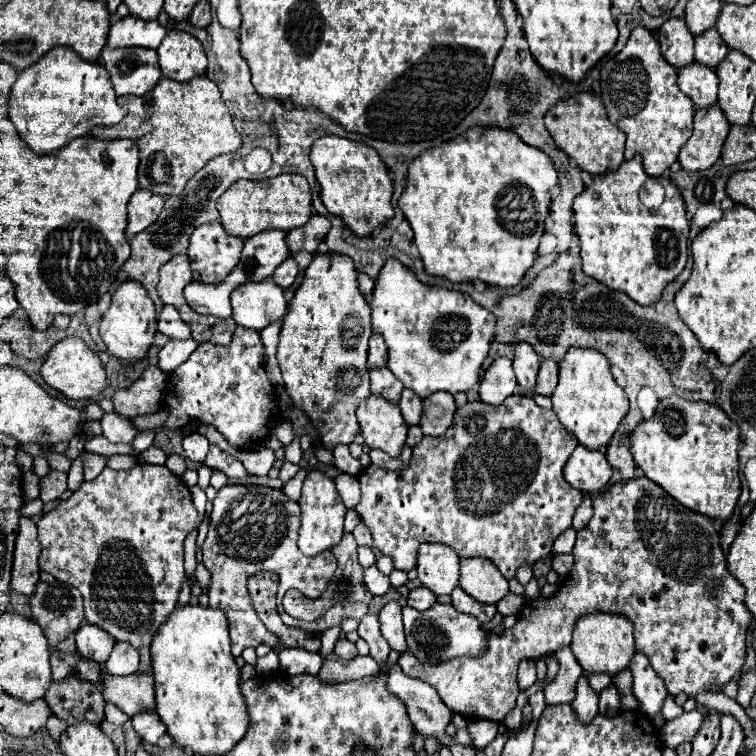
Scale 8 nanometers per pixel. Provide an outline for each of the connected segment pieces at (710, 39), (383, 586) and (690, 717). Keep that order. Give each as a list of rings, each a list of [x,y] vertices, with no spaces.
[[[715,28],[703,32],[703,36],[695,36],[695,60],[701,64],[707,64],[709,68],[715,68],[725,56],[729,48],[723,44],[723,38]]]
[[[375,564],[365,570],[365,584],[367,584],[367,588],[369,588],[375,596],[383,596],[383,594],[387,594],[387,590],[391,588],[389,576],[381,574]]]
[[[693,710],[693,712],[685,712],[683,716],[665,722],[667,726],[663,726],[661,736],[663,736],[663,744],[665,744],[665,736],[667,736],[667,748],[669,746],[679,746],[683,742],[693,742],[695,732],[699,732],[701,724],[703,724],[703,714]]]

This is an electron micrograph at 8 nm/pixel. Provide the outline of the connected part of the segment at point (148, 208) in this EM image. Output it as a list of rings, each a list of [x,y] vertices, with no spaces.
[[[137,190],[129,200],[129,224],[127,224],[127,238],[133,240],[139,232],[143,232],[147,226],[151,226],[161,208],[163,208],[163,196],[153,194],[151,190]]]

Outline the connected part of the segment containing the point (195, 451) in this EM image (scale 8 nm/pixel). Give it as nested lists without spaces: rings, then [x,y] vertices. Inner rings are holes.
[[[199,432],[185,434],[183,450],[185,450],[187,458],[191,458],[195,462],[203,462],[205,456],[207,456],[207,450],[209,450],[209,440],[203,434],[199,434]]]

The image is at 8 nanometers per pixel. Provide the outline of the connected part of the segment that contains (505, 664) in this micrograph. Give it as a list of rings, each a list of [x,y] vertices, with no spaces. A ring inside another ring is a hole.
[[[633,478],[609,486],[603,494],[593,498],[593,518],[577,532],[573,548],[575,564],[569,578],[549,598],[527,600],[519,612],[517,624],[505,634],[491,634],[487,654],[481,658],[457,658],[445,664],[419,664],[415,656],[403,652],[399,664],[407,676],[431,684],[441,700],[453,712],[467,720],[493,720],[497,724],[515,708],[517,694],[517,664],[523,658],[537,658],[553,654],[563,644],[571,642],[571,628],[575,620],[589,612],[613,612],[629,616],[633,622],[635,650],[649,658],[653,670],[665,682],[669,694],[687,694],[689,698],[703,692],[723,692],[723,686],[741,676],[747,646],[745,636],[753,614],[745,606],[745,588],[727,570],[727,560],[721,550],[719,532],[711,518],[685,508],[675,502],[659,484],[649,478]]]

